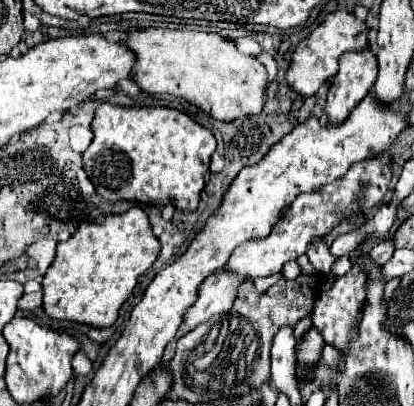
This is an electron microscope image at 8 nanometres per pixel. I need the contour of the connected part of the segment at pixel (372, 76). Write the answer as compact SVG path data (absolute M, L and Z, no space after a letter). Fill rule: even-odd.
M365 47L361 51L347 51L339 61L339 71L333 77L327 95L329 123L341 123L349 117L351 109L371 91L377 79L377 57Z

